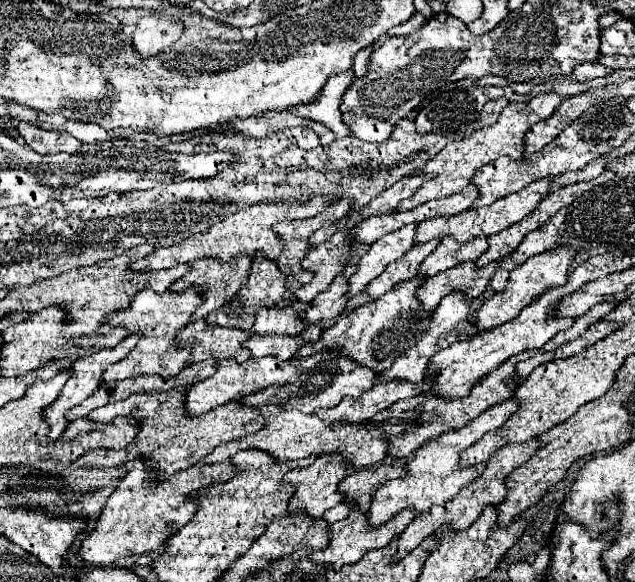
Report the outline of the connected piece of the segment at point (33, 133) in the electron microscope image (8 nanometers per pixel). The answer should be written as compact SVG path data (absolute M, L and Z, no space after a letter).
M20 122L18 132L25 144L33 148L39 154L57 154L59 152L78 152L82 142L69 132L57 132L57 130L43 130L35 124Z

